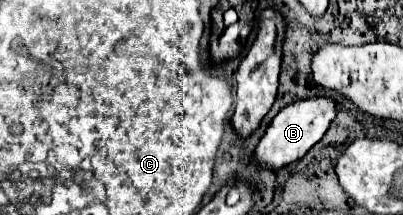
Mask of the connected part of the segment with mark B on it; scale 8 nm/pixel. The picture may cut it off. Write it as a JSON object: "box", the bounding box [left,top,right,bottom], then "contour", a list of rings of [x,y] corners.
{"box":[255,97,337,169],"contour":[[[309,97],[283,107],[267,127],[263,139],[259,141],[255,149],[255,159],[271,169],[279,169],[301,159],[317,141],[321,141],[335,115],[337,115],[337,101],[329,97]]]}

